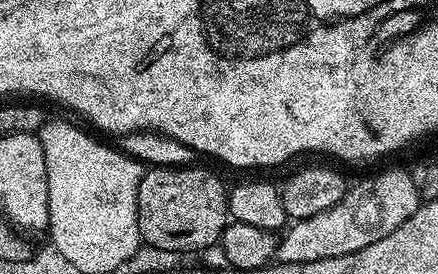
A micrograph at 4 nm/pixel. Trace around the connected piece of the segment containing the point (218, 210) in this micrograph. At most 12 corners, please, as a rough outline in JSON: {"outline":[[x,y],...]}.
{"outline":[[150,167],[139,182],[142,241],[201,252],[230,223],[209,168]]}

